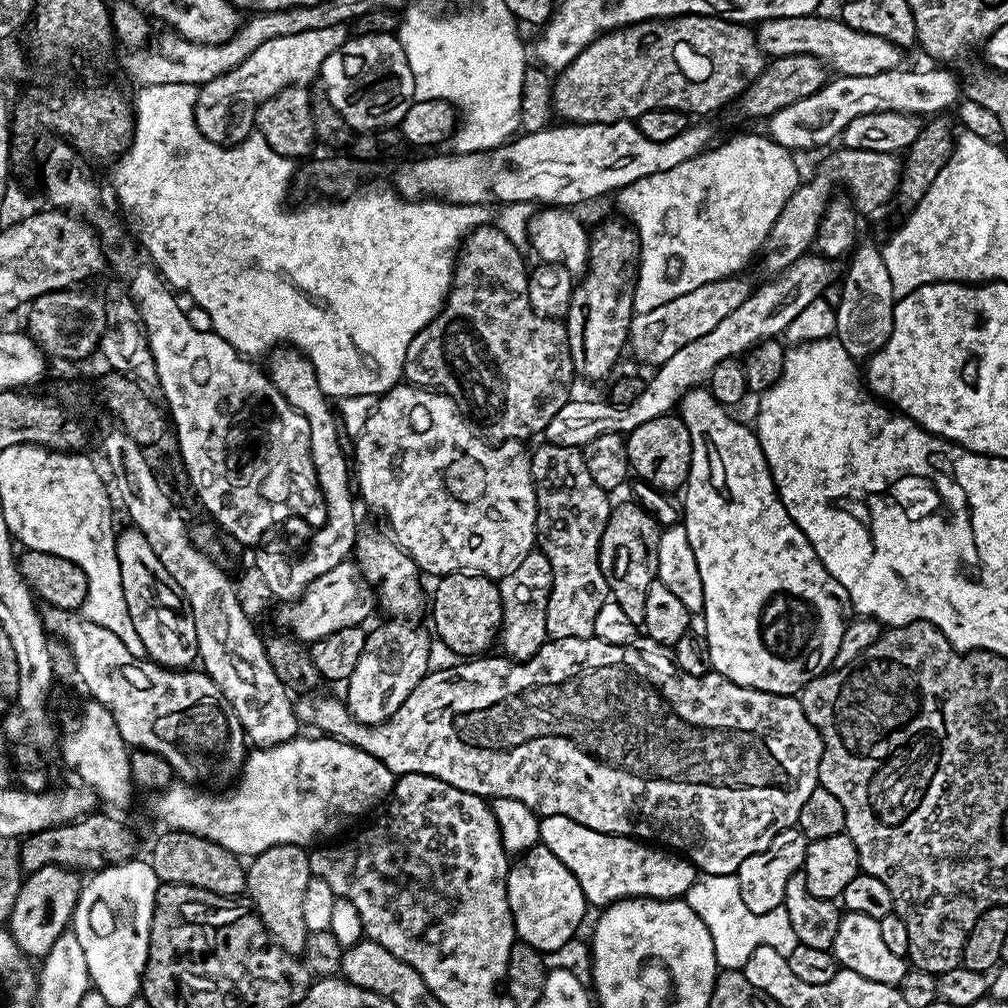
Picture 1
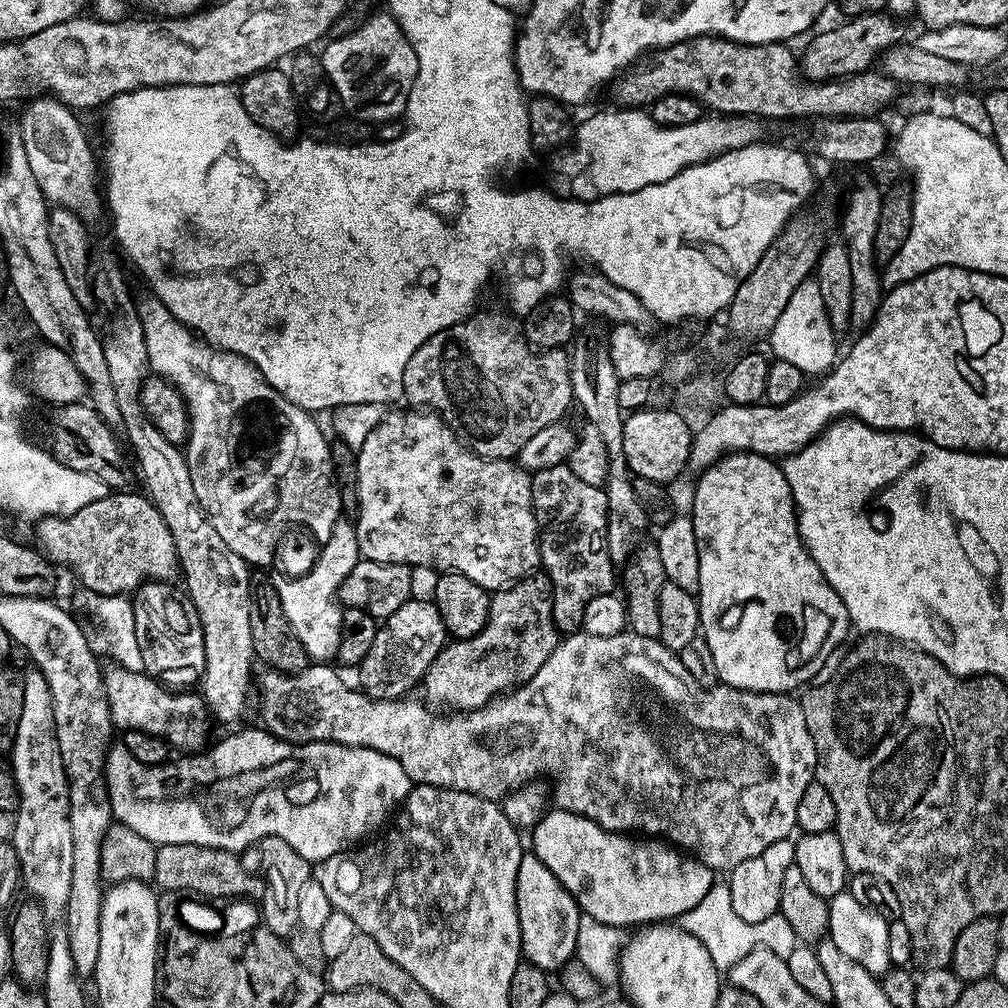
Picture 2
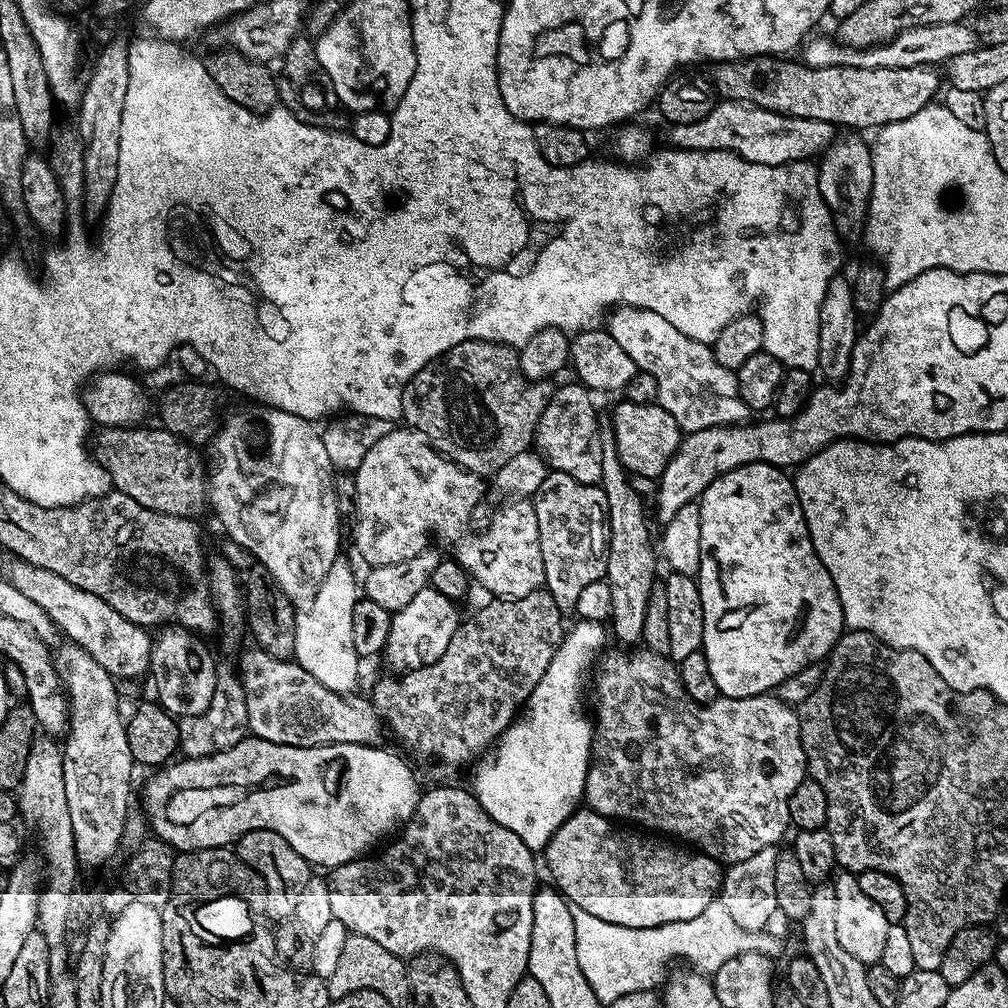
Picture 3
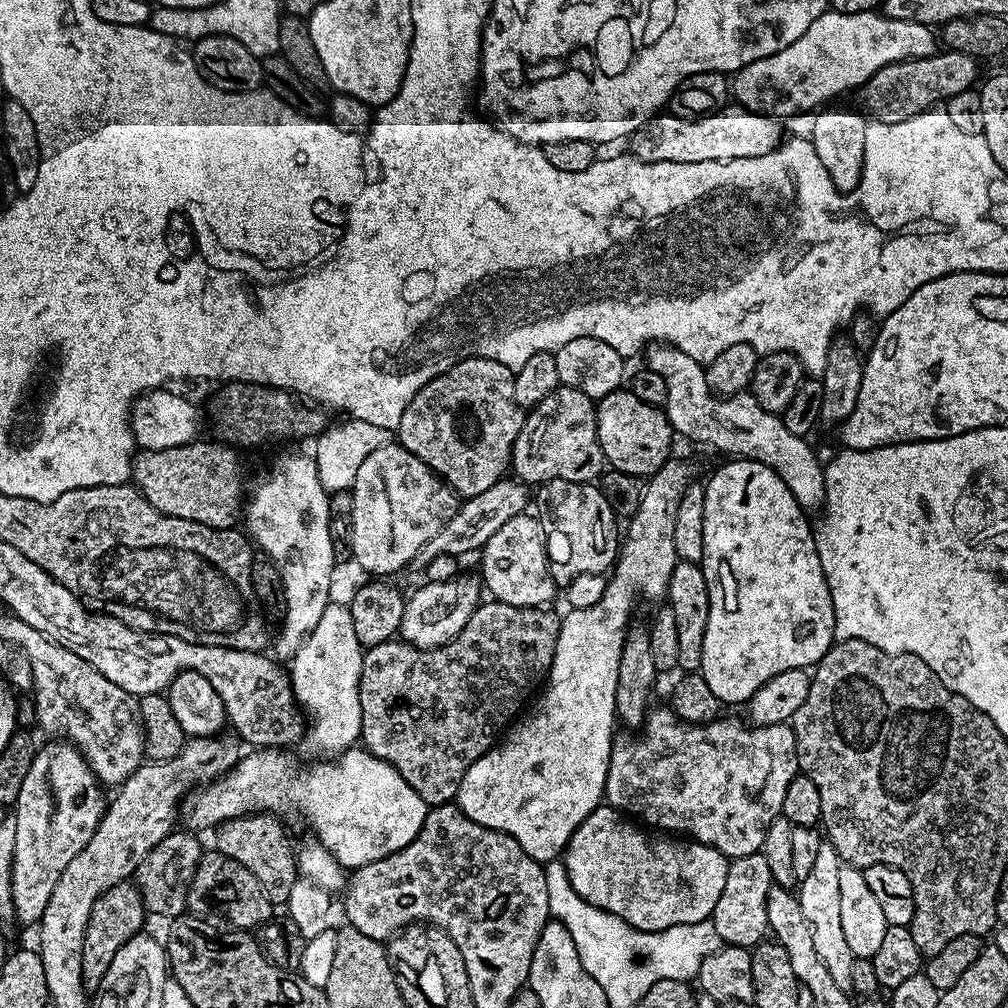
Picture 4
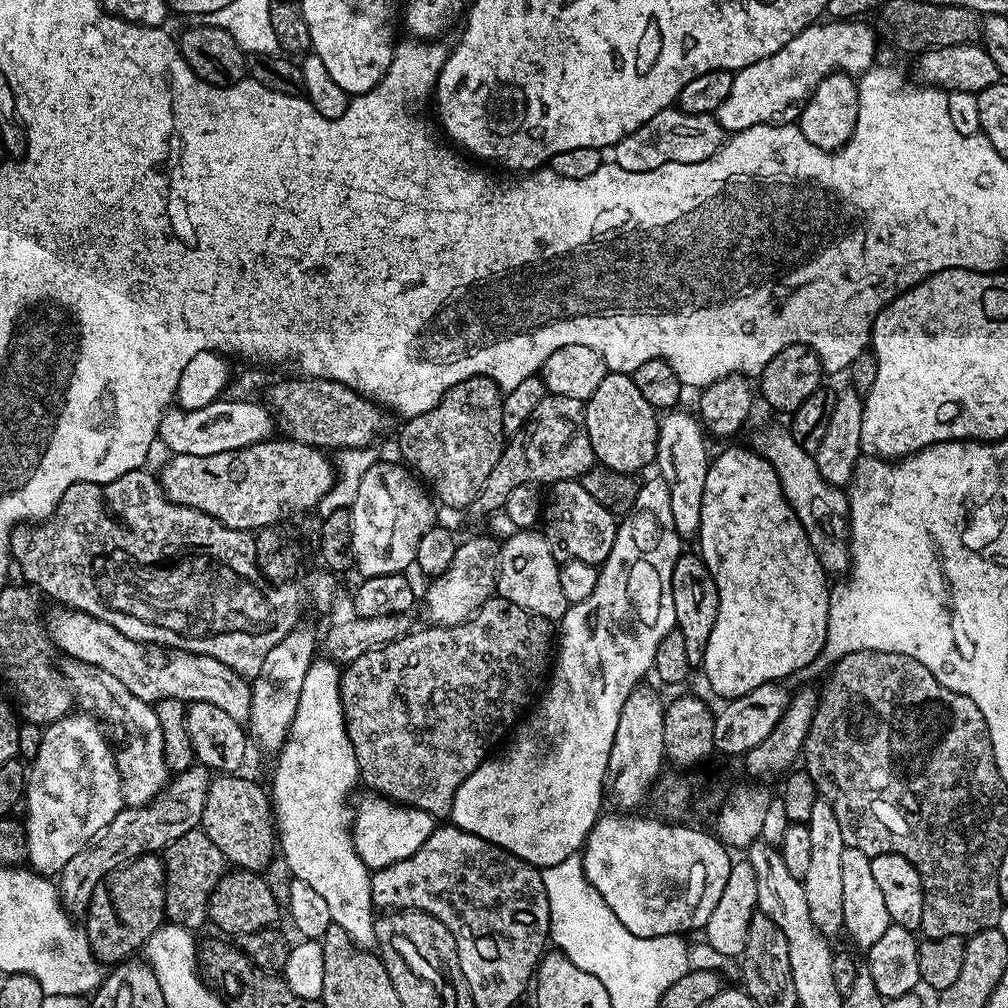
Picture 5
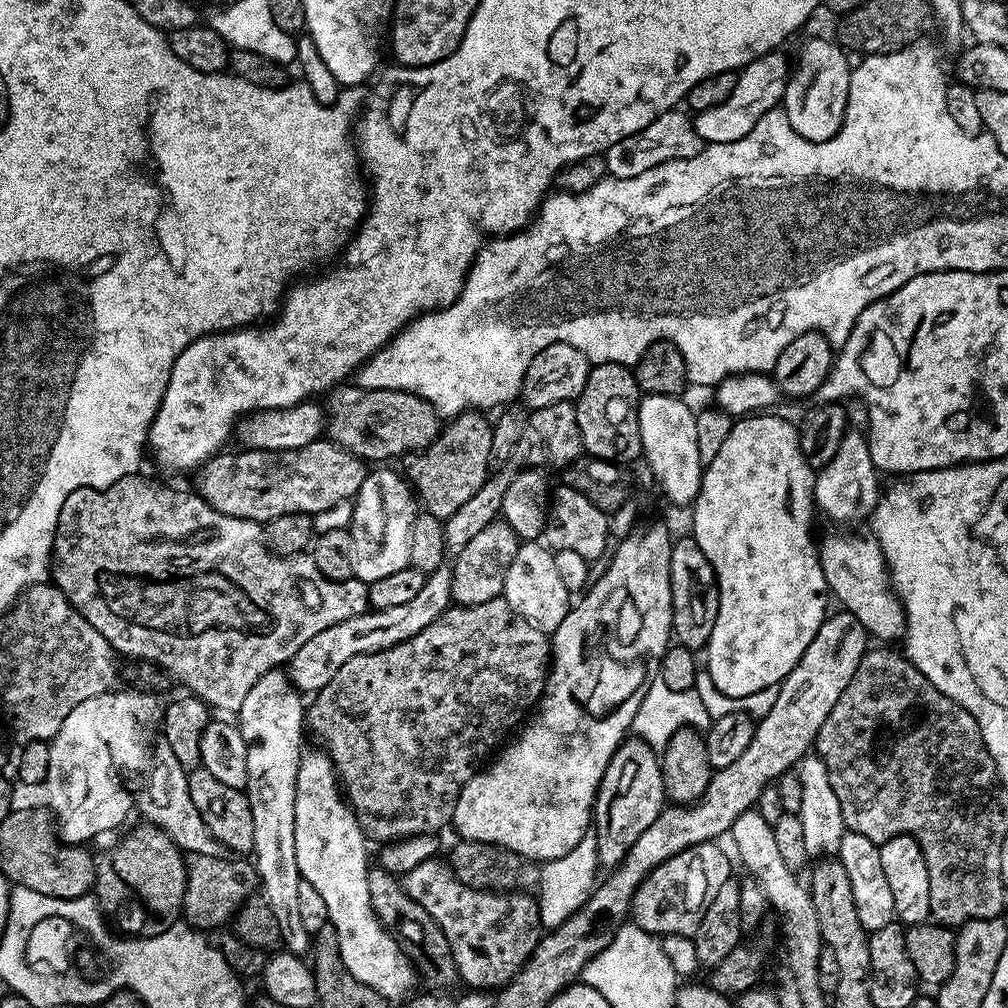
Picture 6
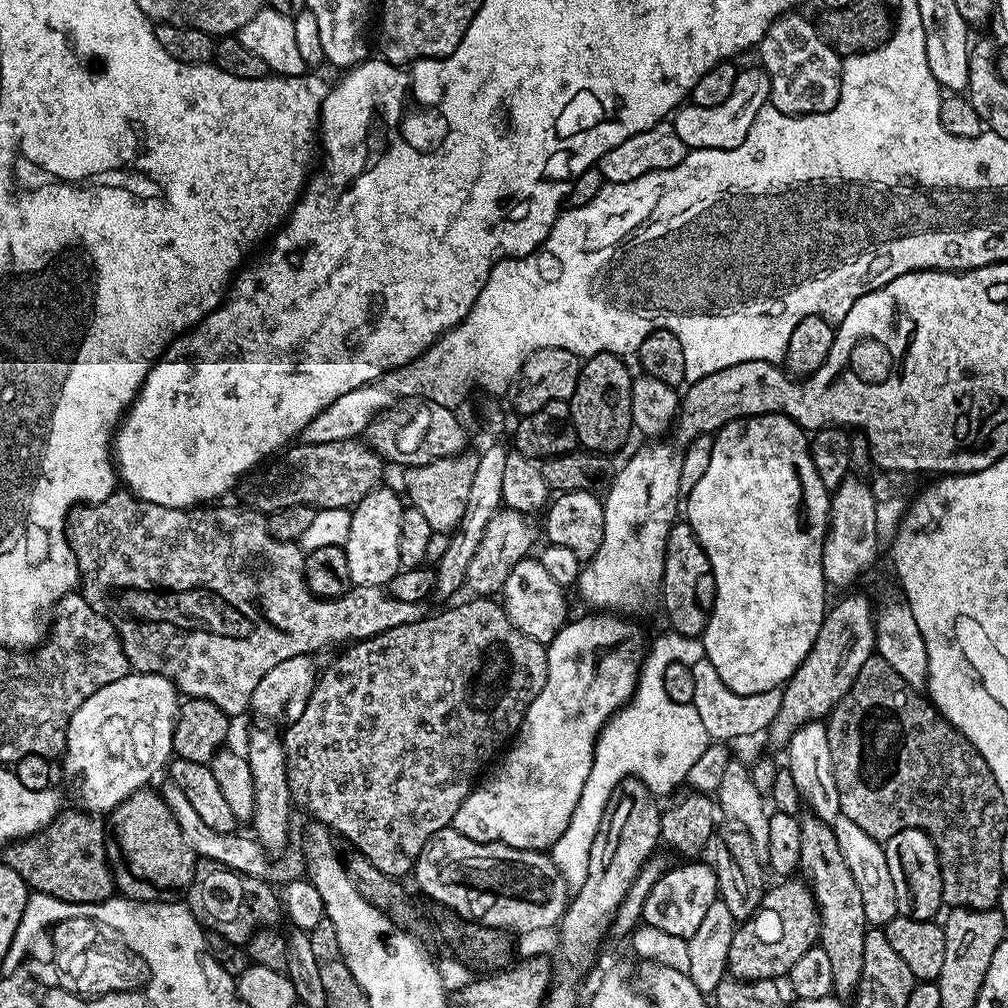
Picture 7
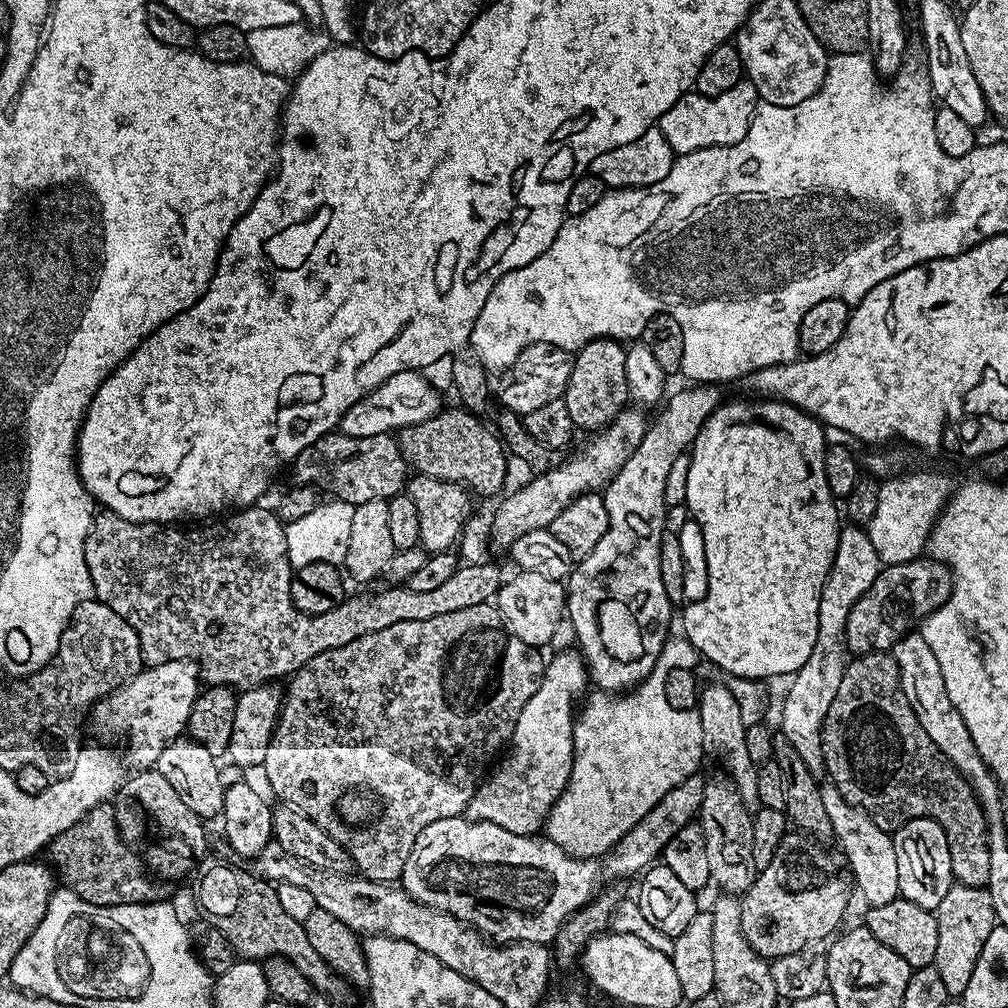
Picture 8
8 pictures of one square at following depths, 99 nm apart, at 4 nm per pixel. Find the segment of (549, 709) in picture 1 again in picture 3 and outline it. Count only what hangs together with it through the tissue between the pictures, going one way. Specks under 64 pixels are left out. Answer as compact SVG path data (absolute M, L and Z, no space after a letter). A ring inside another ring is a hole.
M253 647L251 651L241 658L240 668L238 667L238 675L246 696L248 730L251 735L275 744L299 748L313 748L319 744L371 744L376 746L381 743L382 721L367 699L348 700L352 698L322 686L322 682L318 682L314 674L302 670L300 664L292 660L279 660L257 647ZM611 650L605 651L603 655L599 657L598 663L594 668L594 680L596 676L596 716L594 712L594 735L592 738L592 761L588 763L588 773L586 774L586 786L584 787L584 799L583 803L587 805L591 811L598 813L600 816L607 816L609 820L613 822L619 822L619 820L629 820L629 825L639 826L641 829L647 830L652 834L663 834L668 838L675 838L677 841L683 842L685 845L691 846L693 849L699 850L706 856L712 856L715 860L720 861L721 865L731 866L742 862L746 858L750 858L750 854L758 854L758 850L766 850L767 848L779 845L779 840L783 838L784 831L789 831L790 821L788 815L790 814L790 794L794 794L794 790L798 790L798 786L806 778L806 769L808 763L806 762L806 754L804 753L804 747L802 746L802 738L800 737L800 718L797 709L793 705L784 703L776 694L765 694L762 696L747 696L746 698L730 698L729 696L720 696L719 699L709 702L708 704L700 704L698 701L694 701L688 696L686 690L683 688L683 682L680 681L680 673L677 665L673 663L668 656L659 656L653 652L647 650L636 650L631 656L631 651L628 650L616 650L620 652L611 652Z

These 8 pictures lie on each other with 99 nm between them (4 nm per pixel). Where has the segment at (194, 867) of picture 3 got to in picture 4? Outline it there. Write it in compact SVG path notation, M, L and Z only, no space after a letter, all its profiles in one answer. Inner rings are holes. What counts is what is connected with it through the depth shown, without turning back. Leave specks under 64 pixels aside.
M215 850L205 851L201 855L194 878L188 887L189 913L217 912L227 917L237 929L256 930L267 920L273 919L272 908L273 901L268 899L268 892L262 886L262 882L258 882L258 878L254 878L254 874L250 874L250 870L242 866L242 862L234 862L234 858L226 858L226 854Z

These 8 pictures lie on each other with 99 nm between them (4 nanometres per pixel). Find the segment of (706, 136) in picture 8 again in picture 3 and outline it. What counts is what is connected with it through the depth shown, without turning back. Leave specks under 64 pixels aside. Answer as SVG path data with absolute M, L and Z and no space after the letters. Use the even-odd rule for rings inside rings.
M946 22L945 24L935 24L934 26L918 26L898 34L894 39L887 40L884 44L876 45L875 48L845 48L839 39L832 38L832 40L827 40L824 36L818 37L817 40L811 40L809 39L802 48L802 53L804 52L803 63L809 68L842 68L846 66L856 66L858 68L905 68L906 66L918 66L919 64L943 66L948 63L950 58L954 58L958 54L970 54L978 47L975 27L968 22L959 24Z

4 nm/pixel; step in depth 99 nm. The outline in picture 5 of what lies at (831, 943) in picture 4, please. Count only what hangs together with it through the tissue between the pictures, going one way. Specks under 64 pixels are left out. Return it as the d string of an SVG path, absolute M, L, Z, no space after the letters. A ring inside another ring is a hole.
M823 798L814 802L814 811L808 819L810 830L811 857L810 866L804 875L806 902L810 905L810 914L823 936L835 938L844 932L842 914L842 850L846 847L842 838L842 826L838 826L838 814Z

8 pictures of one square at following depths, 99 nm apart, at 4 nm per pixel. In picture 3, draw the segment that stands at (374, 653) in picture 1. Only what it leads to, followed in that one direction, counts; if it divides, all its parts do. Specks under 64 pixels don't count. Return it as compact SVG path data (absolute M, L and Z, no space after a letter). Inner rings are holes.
M431 586L420 591L402 610L398 610L392 617L390 638L386 638L386 646L382 653L382 660L389 664L391 671L403 674L413 668L430 666L430 662L438 662L446 646L450 646L450 638L454 638L454 630L462 623L462 615L457 601L446 598L446 594L438 594Z

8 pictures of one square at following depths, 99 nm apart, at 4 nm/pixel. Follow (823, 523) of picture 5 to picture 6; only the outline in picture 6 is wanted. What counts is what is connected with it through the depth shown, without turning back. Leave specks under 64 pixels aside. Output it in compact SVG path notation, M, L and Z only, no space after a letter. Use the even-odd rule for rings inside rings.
M871 534L865 536L824 536L819 537L818 551L822 574L826 574L831 599L858 622L876 642L899 641L908 630L904 617L904 603L900 601L888 574L888 562L882 554L882 546Z

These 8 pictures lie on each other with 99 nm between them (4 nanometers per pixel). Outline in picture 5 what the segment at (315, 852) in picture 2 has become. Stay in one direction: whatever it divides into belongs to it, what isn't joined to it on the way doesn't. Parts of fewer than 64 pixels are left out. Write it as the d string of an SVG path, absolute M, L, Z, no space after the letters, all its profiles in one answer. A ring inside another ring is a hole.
M368 794L360 805L355 805L352 841L365 866L375 870L410 858L410 854L414 854L437 827L437 817L426 810L398 805L379 794Z

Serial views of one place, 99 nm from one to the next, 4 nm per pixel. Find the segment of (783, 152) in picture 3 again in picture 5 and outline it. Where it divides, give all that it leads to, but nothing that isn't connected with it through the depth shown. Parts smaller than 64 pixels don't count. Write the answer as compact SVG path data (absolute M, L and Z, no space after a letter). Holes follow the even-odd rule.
M673 106L654 114L650 122L619 140L611 149L610 155L618 166L622 166L622 170L645 172L658 170L658 166L663 164L693 164L709 160L716 155L725 139L726 133L715 115L691 116L681 112L679 107Z

